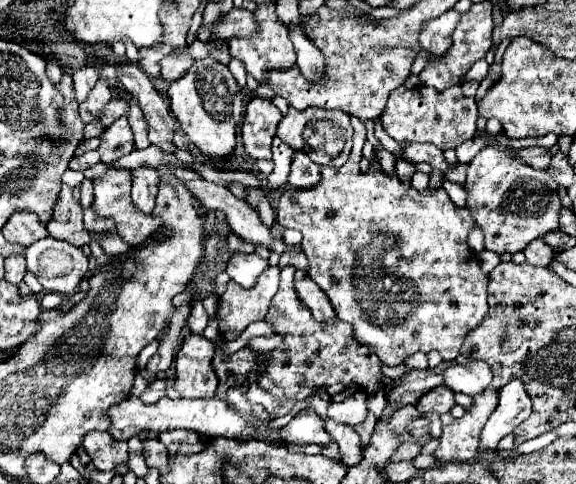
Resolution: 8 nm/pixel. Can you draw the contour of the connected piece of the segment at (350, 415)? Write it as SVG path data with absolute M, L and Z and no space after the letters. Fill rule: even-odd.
M355 391L349 399L343 403L331 403L329 405L329 417L335 419L337 423L347 423L347 425L359 425L367 419L369 409L367 409L367 399L365 391Z

